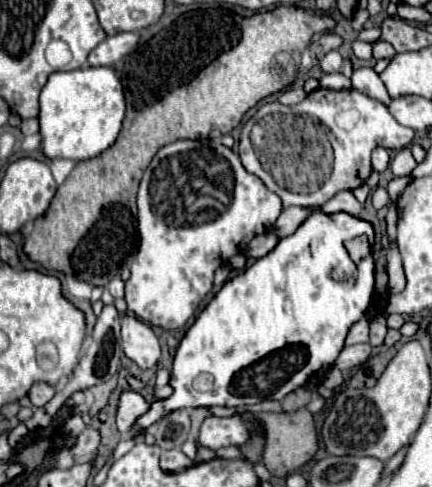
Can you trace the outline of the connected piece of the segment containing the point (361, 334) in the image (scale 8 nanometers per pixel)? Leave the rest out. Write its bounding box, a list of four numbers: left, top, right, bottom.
[345,319,369,345]

